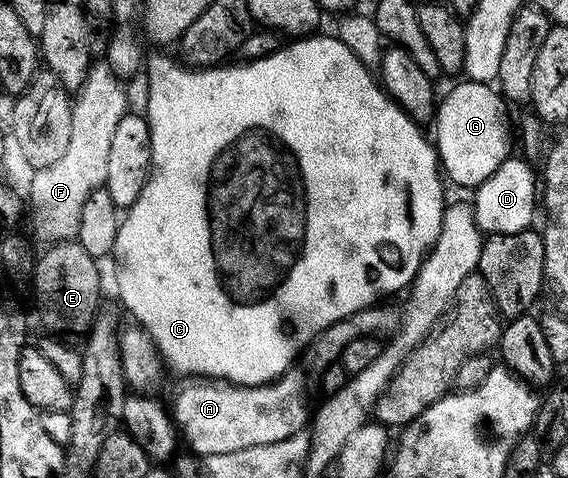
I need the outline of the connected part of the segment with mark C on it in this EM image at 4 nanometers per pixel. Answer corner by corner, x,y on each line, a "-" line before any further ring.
311,34
305,38
295,39
287,43
276,54
268,58
251,60
249,62
234,62
229,66
215,66
213,68
192,68
185,63
173,60
170,56
154,56
145,61
144,76
150,79
150,85
146,88
146,108
144,115
151,128
152,138
152,158
150,159
150,176
146,179
144,190
140,198
130,208
125,209
118,225
116,242
112,253
112,261
118,267
118,296
122,299
122,304
134,315
133,323
152,338
152,342
158,348
158,354
162,357
163,365
174,372
179,372
182,378
209,378
212,380
226,380
230,384
243,384
244,386
256,386
257,384
267,384
272,382
277,376
283,376
290,368
290,365
302,355
312,341
336,322
356,314
360,310
377,305
382,295
390,296
393,292
398,292
402,287
405,289
414,281
414,276
418,272
422,261
427,252
437,240
440,234
442,215
447,209
447,201
442,201
442,184
444,176
440,171
438,153
435,145
422,137
423,129
414,123
414,120
401,106
395,104
386,95
381,83
372,75
372,72
364,67
358,60
356,54
352,52
338,39
337,35
322,36
323,34

